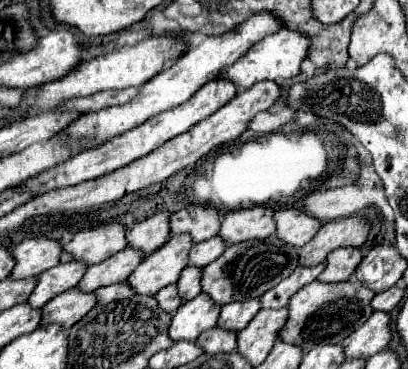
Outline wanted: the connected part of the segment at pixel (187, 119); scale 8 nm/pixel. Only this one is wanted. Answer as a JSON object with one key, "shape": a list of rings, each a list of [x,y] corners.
{"shape":[[[214,79],[212,83],[206,83],[204,87],[200,87],[200,91],[196,91],[196,95],[192,95],[192,99],[188,99],[188,103],[182,103],[180,107],[176,107],[172,111],[164,111],[164,115],[156,115],[156,117],[148,119],[148,123],[142,123],[140,127],[134,127],[132,131],[126,131],[124,135],[118,135],[116,139],[110,139],[108,143],[104,143],[96,149],[82,151],[80,155],[72,155],[68,161],[58,163],[56,167],[46,169],[42,173],[34,175],[34,177],[28,177],[24,183],[16,185],[16,189],[28,191],[32,197],[36,197],[36,195],[44,195],[44,193],[48,193],[52,189],[58,189],[58,187],[70,187],[70,185],[78,185],[78,183],[88,181],[88,179],[108,175],[108,173],[132,163],[134,159],[140,159],[140,157],[148,155],[156,147],[164,145],[168,139],[188,131],[198,121],[210,117],[214,111],[218,111],[222,105],[226,105],[230,99],[234,99],[236,93],[238,93],[238,89],[230,79]]]}

